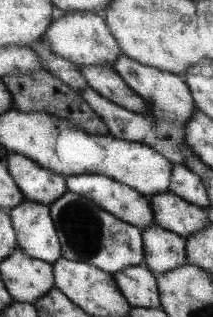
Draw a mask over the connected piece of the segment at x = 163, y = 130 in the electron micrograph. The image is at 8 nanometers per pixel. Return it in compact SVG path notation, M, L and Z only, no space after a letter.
M43 39L33 46L33 50L42 60L43 70L77 92L89 104L91 110L100 119L100 122L105 124L108 134L112 138L128 140L129 142L142 142L155 152L158 152L163 156L163 159L169 161L172 165L183 165L184 156L180 146L184 144L184 128L196 108L182 76L163 72L150 66L143 66L120 53L111 68L123 79L123 82L132 92L135 92L137 96L143 99L143 102L146 104L146 115L140 115L140 112L125 110L125 108L115 106L112 102L99 96L99 94L85 84L85 80L79 74L79 66L53 54Z

